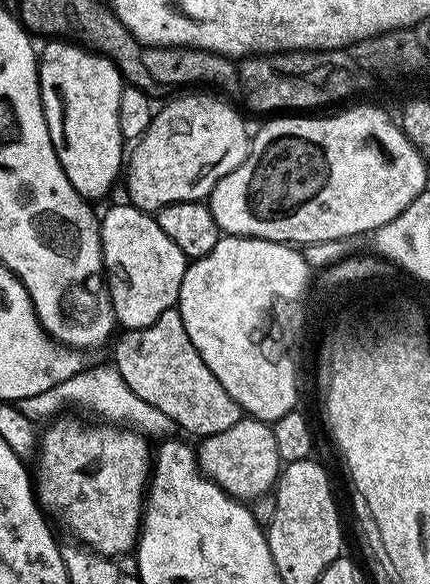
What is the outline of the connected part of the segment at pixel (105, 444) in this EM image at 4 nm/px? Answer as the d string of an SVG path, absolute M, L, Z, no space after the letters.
M65 417L56 418L54 421L48 422L42 428L41 434L37 439L37 458L35 463L35 471L33 467L33 486L37 496L37 502L44 512L56 524L60 523L63 527L68 527L73 534L76 535L78 542L86 548L90 548L97 554L104 557L120 557L128 554L136 546L139 529L143 526L143 508L145 506L145 488L149 482L149 447L147 451L148 440L142 434L136 433L131 429L124 429L119 425L99 425L103 427L94 427L91 423L82 423L79 419L63 419Z

